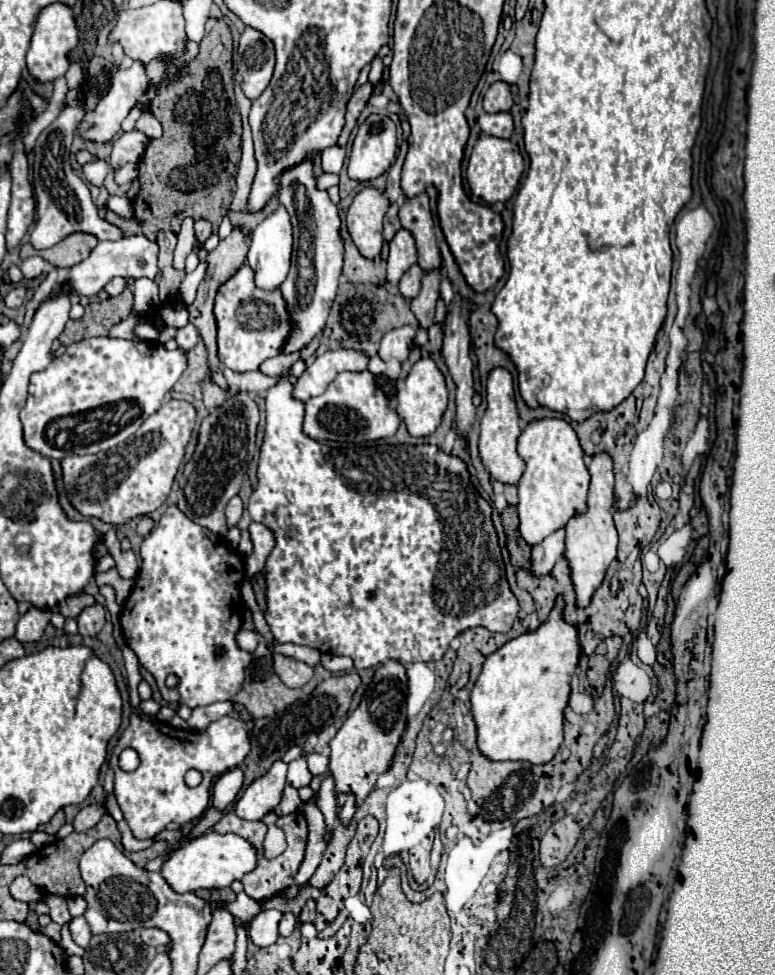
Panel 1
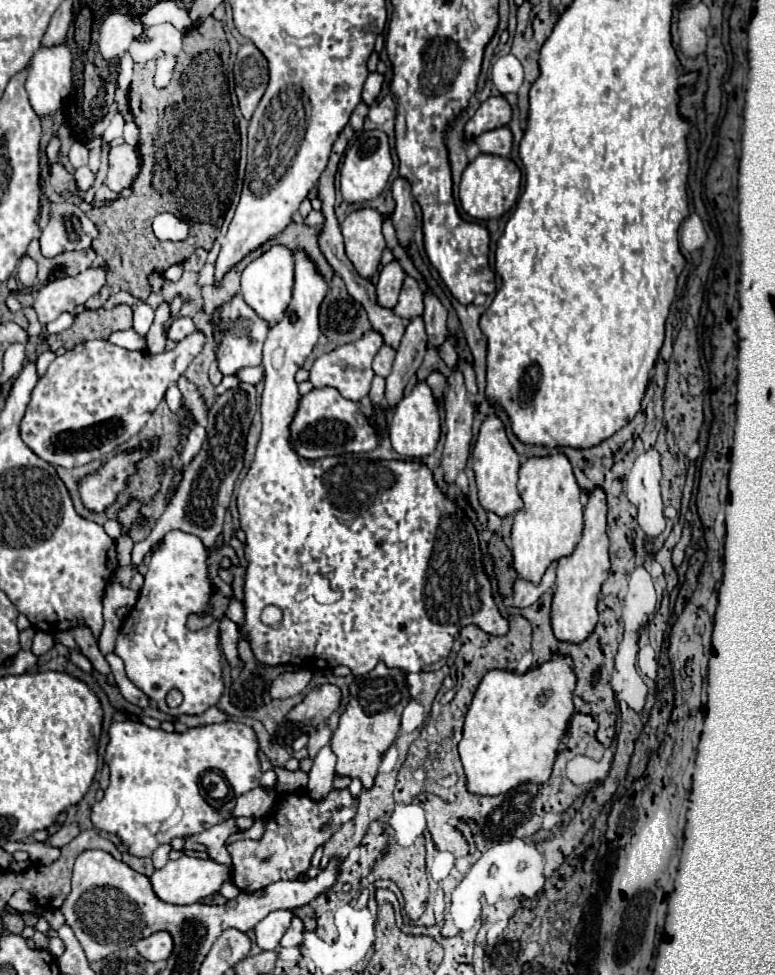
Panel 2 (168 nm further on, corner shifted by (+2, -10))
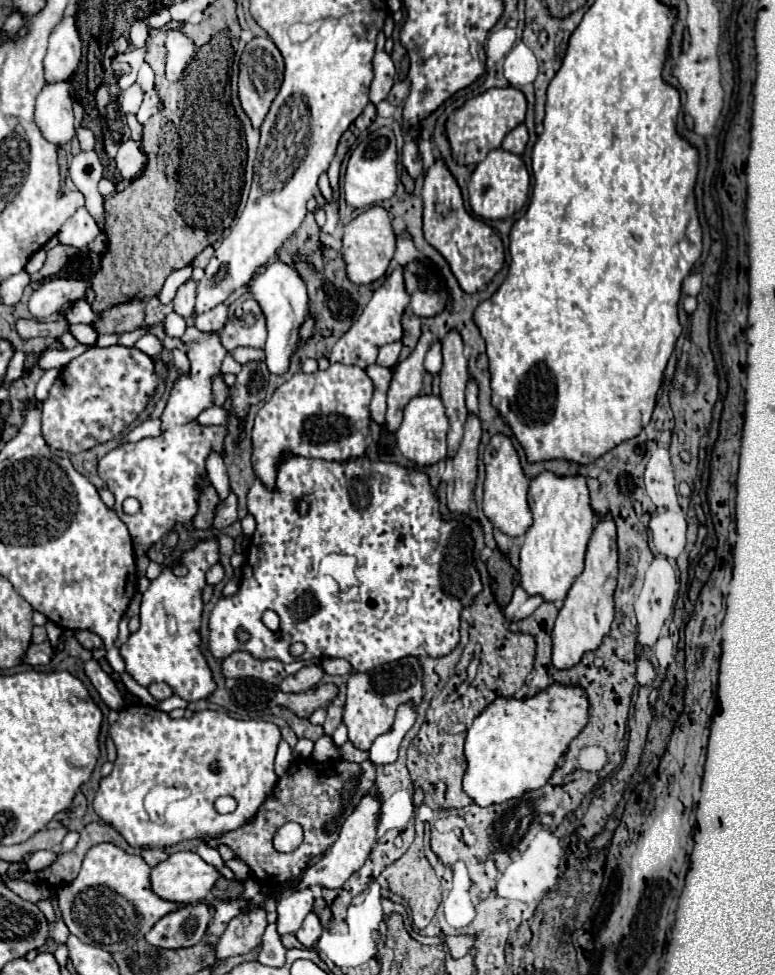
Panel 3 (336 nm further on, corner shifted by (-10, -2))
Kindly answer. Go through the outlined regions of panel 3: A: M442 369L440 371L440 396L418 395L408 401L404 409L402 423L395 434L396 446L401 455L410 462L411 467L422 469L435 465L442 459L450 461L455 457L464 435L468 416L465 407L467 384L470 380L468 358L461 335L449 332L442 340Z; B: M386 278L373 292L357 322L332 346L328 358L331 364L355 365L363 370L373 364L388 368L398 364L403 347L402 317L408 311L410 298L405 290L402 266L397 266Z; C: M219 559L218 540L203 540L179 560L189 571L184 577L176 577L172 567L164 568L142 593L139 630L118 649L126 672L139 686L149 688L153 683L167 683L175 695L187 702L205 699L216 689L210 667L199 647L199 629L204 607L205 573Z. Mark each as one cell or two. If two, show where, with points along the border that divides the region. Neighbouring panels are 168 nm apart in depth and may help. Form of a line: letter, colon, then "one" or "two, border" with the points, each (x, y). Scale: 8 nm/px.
A: two, border (440, 395), (448, 422), (445, 458)
B: two, border (401, 342), (394, 340), (385, 343), (377, 352), (376, 363)
C: one

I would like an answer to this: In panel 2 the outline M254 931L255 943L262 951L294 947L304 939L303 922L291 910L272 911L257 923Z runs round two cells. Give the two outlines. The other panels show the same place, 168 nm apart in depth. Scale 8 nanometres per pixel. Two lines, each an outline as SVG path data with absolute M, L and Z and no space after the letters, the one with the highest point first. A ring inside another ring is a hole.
M291 910L272 911L257 923L254 928L255 943L262 951L274 951L280 948L280 941L289 928L293 913Z
M293 916L289 928L287 929L287 931L285 931L285 934L283 934L283 937L281 938L280 948L289 948L294 947L295 945L300 945L300 943L303 942L304 939L303 934L303 922L301 922L301 919L299 919L298 917Z

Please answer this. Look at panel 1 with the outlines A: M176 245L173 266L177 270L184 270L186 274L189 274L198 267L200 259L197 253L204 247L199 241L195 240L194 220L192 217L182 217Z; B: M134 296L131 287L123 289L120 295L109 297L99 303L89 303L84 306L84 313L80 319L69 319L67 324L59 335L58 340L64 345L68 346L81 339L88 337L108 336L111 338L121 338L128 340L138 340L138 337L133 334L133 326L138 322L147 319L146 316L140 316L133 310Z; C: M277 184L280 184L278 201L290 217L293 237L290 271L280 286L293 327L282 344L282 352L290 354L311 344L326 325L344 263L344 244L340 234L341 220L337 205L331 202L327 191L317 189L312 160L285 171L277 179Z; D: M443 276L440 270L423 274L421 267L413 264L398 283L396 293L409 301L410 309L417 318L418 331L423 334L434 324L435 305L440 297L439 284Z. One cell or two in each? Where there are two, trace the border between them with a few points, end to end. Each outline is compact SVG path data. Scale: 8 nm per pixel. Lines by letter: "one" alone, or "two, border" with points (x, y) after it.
A: two, border (196, 241), (184, 259), (183, 269)
B: two, border (133, 312), (117, 322), (108, 331), (108, 335)
C: one
D: two, border (424, 274), (421, 278), (420, 290), (409, 301)

